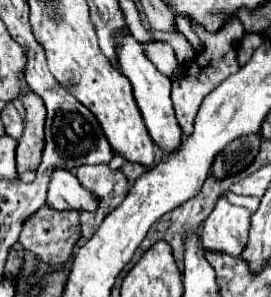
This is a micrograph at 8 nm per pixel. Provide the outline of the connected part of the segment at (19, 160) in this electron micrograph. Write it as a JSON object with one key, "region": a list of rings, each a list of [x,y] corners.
{"region":[[[34,92],[26,94],[26,98],[20,98],[20,102],[26,108],[26,118],[24,118],[24,132],[16,148],[16,170],[18,180],[32,182],[44,150],[46,108],[42,106],[42,100],[38,100]]]}

